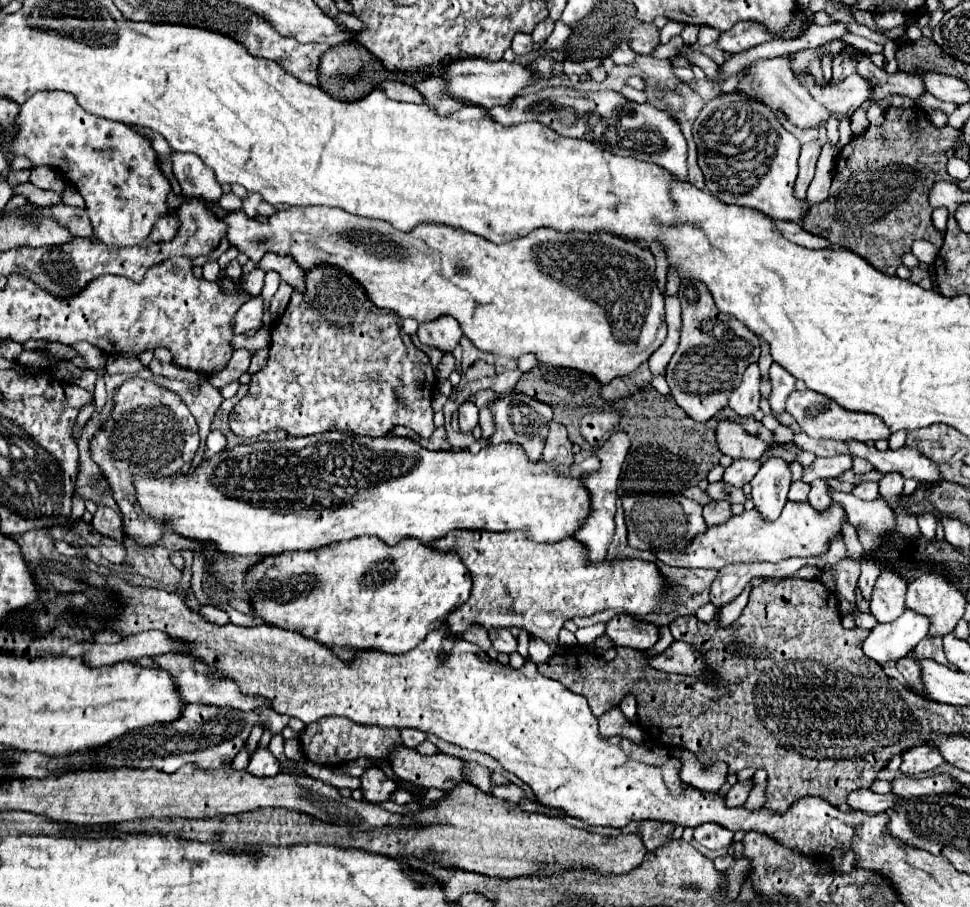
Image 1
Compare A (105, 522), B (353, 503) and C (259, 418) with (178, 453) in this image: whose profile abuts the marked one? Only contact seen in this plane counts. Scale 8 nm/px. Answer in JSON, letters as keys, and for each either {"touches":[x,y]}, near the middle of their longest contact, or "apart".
{"A":{"touches":[121,521]},"B":{"touches":[152,478]},"C":"apart"}

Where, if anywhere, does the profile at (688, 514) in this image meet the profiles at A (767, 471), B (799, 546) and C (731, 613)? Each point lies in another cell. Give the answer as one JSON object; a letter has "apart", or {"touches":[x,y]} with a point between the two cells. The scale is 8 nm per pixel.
{"A":"apart","B":{"touches":[686,546]},"C":"apart"}

